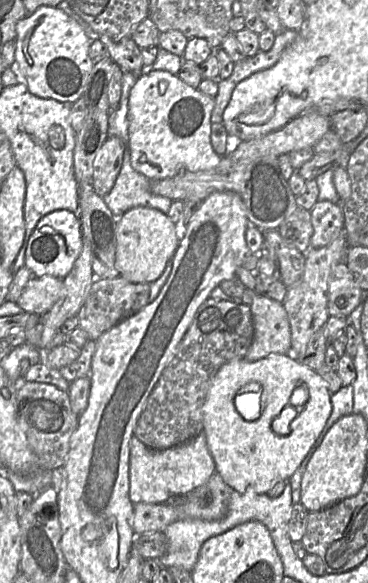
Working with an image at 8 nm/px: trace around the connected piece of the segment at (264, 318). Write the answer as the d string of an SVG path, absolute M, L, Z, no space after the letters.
M240 266L235 275L248 291L254 293L250 304L254 338L245 357L251 362L270 354L288 354L291 350L291 328L283 302L267 298L257 292L255 273Z

